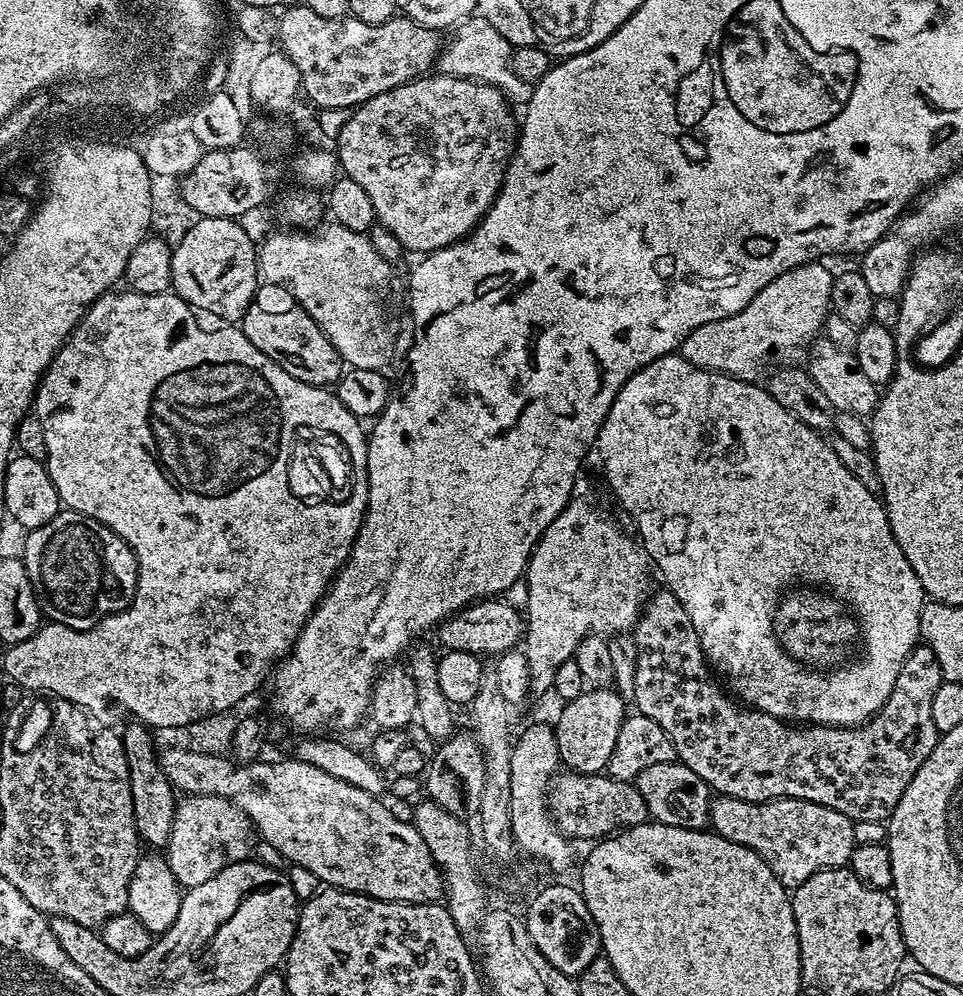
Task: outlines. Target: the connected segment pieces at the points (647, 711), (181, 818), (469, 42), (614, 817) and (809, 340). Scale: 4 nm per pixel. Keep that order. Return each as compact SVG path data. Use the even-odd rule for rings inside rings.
M653 591L645 600L634 629L638 662L631 699L636 703L635 711L639 715L658 722L658 726L666 730L670 742L674 742L679 763L690 766L690 770L706 781L713 793L721 796L742 798L755 804L761 804L763 800L785 798L805 800L830 806L830 810L846 814L853 822L887 822L891 818L894 806L898 806L902 794L906 794L906 786L910 786L910 778L914 778L914 774L918 774L918 766L930 758L930 750L934 750L938 739L933 703L934 690L938 690L942 677L934 650L926 646L912 649L898 674L898 682L894 682L890 698L886 698L876 715L865 724L855 728L828 728L825 724L793 726L765 712L741 706L721 687L713 669L704 659L704 651L698 642L694 622L690 622L690 614L682 610L682 602L678 602L672 592L659 591Z
M184 796L176 806L166 855L174 878L181 889L187 890L210 882L210 878L226 866L249 859L253 840L248 815L225 796Z
M479 14L473 15L464 21L455 29L452 41L445 43L440 49L440 58L438 68L445 76L457 76L467 80L479 80L482 84L492 84L498 91L504 93L504 96L516 106L527 105L528 100L532 97L533 85L522 82L512 73L512 50L514 45L490 22L486 22Z
M564 770L551 782L548 790L548 811L556 828L573 841L596 842L649 819L646 802L638 794L635 783L616 780L607 774L591 776L585 772Z
M813 262L786 270L786 274L774 278L774 282L763 288L738 314L698 326L698 330L680 343L679 355L699 368L750 381L755 381L756 375L772 359L780 360L776 362L803 361L806 349L821 335L824 319L830 311L834 272L826 265Z

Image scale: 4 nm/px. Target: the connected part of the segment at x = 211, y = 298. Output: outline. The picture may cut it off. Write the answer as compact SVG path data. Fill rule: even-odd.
M201 216L186 238L172 250L171 291L194 310L209 312L220 322L243 321L258 287L258 244L239 219Z

